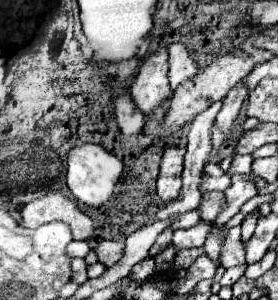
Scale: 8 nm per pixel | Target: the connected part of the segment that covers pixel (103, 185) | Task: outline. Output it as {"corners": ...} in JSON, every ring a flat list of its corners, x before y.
{"corners":[[86,143,86,145,74,147,68,153,66,183,68,183,70,191,72,191,72,195,76,197,76,201,80,201,80,203,84,203,88,207,102,207,102,205,106,205,110,201,110,197,114,193,114,187,120,181,122,169,124,169,124,163,118,157,114,157,112,153,108,153,100,145]]}

